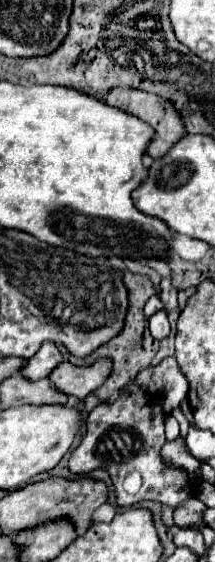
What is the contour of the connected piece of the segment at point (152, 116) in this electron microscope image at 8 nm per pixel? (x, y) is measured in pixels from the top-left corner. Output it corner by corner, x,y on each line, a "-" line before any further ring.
117,86
117,88
111,88
105,96
103,96
103,102
109,104
109,106
115,106
127,114
133,114
137,118
141,118
143,122
147,122
153,130
155,130
155,136
151,138
149,146
147,146
147,154
151,158
161,158
163,154
167,154
167,150
183,136
183,120
181,116
175,112
173,104
155,96
155,94
149,94
149,92
143,92
143,90
135,90
135,88
127,88
127,86

